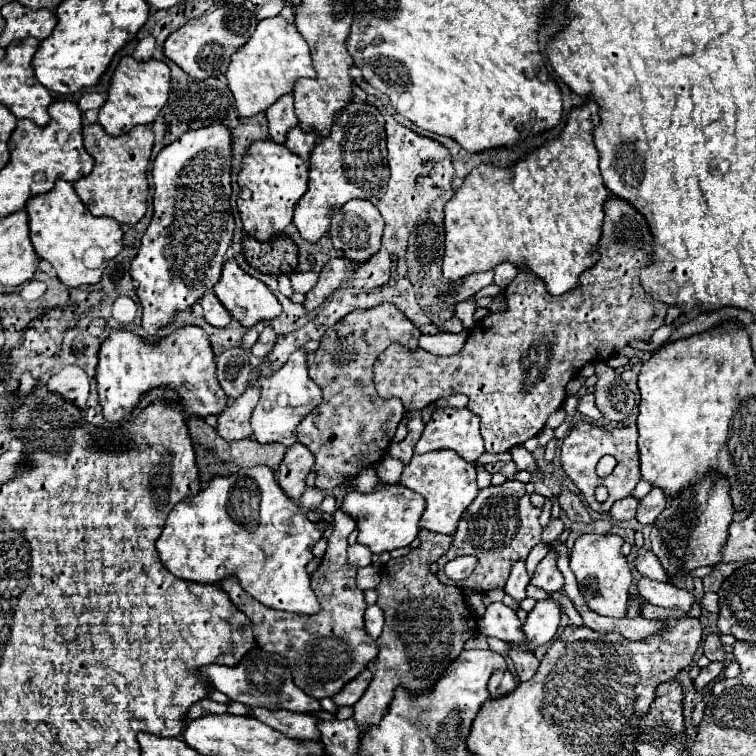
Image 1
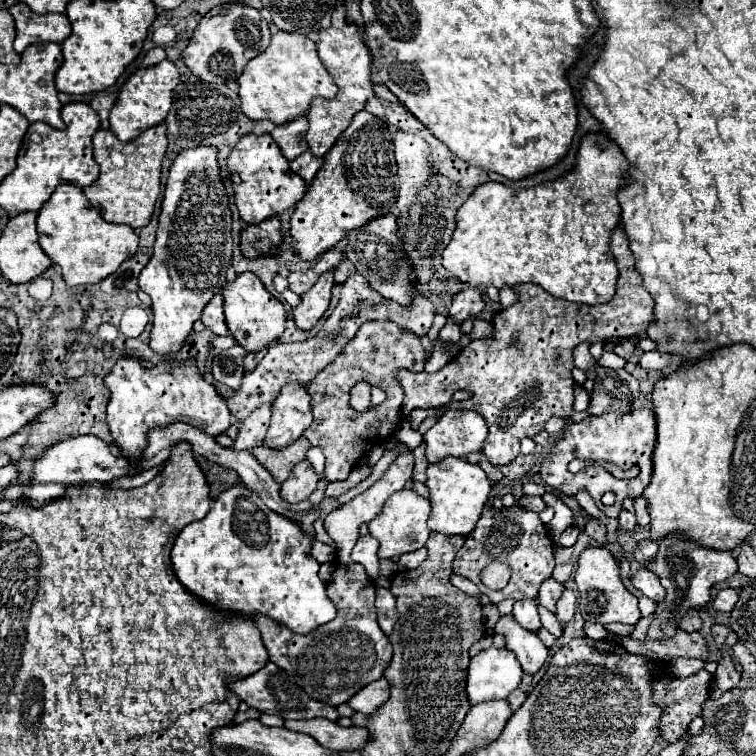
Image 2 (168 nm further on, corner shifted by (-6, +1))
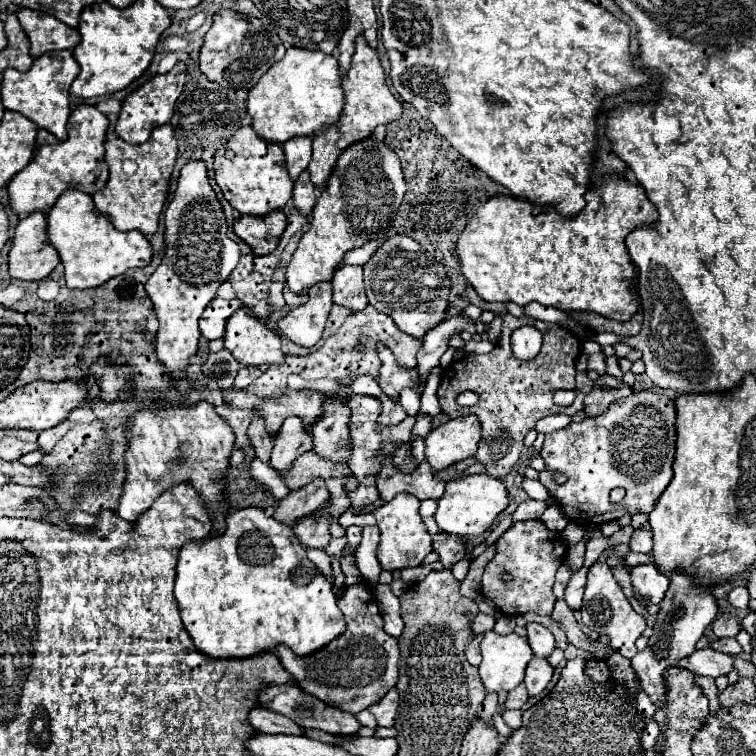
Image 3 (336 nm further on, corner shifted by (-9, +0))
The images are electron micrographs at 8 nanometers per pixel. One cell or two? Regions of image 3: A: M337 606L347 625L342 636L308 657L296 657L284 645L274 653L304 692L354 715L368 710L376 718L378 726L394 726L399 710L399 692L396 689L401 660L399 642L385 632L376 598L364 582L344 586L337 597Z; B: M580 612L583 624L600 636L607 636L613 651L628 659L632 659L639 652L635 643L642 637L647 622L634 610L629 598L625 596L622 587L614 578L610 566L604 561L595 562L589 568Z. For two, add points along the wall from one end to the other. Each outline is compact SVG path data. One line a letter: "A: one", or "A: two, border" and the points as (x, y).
A: two, border (395, 687), (392, 687), (378, 701), (366, 709)
B: one

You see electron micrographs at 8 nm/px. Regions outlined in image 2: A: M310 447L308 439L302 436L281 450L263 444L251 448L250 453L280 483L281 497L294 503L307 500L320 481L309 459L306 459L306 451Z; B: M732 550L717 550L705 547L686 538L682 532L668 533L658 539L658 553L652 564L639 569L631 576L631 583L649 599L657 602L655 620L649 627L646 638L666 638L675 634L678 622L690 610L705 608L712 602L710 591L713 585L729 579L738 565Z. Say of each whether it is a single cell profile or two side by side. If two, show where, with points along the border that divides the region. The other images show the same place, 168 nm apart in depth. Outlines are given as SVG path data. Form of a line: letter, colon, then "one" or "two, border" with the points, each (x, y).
A: two, border (305, 458), (299, 460), (292, 467), (280, 484)
B: two, border (646, 567), (657, 575), (665, 593), (665, 596), (657, 602)

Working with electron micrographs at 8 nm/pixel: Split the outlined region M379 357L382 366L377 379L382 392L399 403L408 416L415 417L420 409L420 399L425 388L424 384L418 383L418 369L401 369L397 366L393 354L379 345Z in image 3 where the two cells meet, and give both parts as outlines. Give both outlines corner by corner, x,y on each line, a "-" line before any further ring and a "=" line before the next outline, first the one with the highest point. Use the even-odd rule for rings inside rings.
379,345
378,351
382,362
377,379
378,385
384,394
398,403
398,395
402,389
417,386
418,369
415,367
412,369
398,367
393,354
385,349
384,345
=
424,382
424,384
412,388
406,387
400,391
398,403
402,405
408,416
415,417
419,413
420,399
426,386
425,384

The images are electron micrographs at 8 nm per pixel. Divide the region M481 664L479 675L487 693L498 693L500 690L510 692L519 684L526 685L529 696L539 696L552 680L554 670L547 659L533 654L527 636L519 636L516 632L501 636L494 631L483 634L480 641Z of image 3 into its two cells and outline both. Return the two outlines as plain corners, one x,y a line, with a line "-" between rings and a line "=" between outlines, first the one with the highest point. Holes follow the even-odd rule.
494,631
486,632
480,641
480,652
479,675
487,693
498,693
500,690
510,692
523,683
526,667
535,655
528,643
527,636
519,636
516,632
505,636
496,634
=
534,655
525,670
523,684
526,685
529,696
539,696
552,680
554,670
547,659

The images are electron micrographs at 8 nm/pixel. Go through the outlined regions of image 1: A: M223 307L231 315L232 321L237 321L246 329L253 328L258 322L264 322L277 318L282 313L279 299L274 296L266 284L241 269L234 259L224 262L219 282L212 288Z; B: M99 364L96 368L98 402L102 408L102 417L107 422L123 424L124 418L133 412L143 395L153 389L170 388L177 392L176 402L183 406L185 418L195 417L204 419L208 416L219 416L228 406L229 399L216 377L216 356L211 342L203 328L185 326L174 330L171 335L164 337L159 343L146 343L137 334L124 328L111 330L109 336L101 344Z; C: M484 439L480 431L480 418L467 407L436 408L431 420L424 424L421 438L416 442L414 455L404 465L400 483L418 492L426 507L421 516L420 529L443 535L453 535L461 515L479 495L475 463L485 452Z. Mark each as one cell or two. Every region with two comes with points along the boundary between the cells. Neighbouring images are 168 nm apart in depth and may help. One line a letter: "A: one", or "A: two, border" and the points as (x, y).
A: one
B: one
C: two, border (414, 454), (446, 448), (452, 449), (464, 459), (474, 463)

